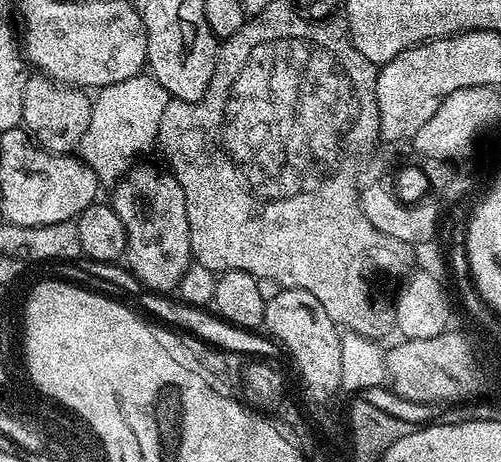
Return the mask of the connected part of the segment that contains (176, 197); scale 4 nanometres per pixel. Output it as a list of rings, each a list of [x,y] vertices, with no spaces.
[[[139,164],[129,168],[127,174],[111,189],[112,209],[118,214],[118,218],[122,218],[122,226],[126,230],[123,259],[128,271],[145,289],[161,294],[172,294],[179,289],[180,280],[193,263],[192,243],[186,222],[186,198],[171,171],[163,167],[155,168],[152,164]]]

